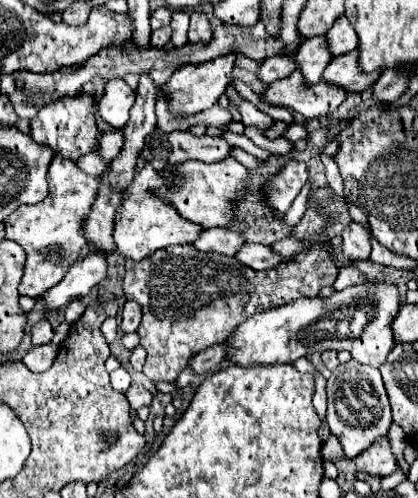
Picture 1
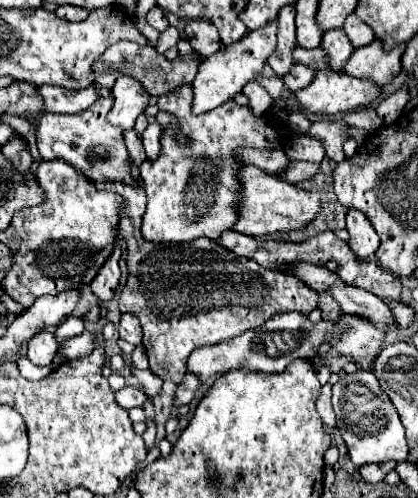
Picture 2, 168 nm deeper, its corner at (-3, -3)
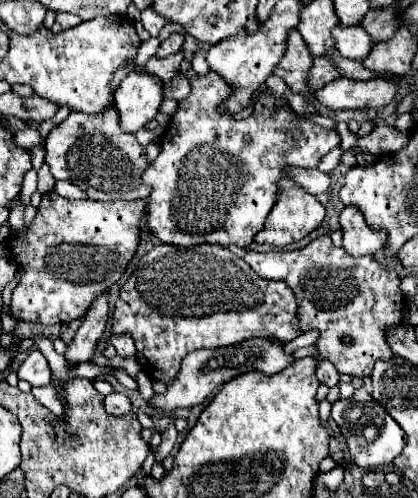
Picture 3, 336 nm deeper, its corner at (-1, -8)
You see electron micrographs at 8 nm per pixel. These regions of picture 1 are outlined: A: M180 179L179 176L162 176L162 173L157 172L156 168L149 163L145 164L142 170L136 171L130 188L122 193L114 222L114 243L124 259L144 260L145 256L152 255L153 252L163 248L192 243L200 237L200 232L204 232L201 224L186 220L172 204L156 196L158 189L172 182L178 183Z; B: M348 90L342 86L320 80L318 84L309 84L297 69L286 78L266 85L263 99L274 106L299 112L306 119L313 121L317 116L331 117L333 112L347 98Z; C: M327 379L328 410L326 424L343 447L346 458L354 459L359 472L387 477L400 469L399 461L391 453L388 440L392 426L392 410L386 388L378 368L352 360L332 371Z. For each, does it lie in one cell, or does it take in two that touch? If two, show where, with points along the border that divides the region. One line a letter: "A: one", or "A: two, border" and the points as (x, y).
A: one
B: one
C: two, border (387, 437), (379, 437), (353, 458)

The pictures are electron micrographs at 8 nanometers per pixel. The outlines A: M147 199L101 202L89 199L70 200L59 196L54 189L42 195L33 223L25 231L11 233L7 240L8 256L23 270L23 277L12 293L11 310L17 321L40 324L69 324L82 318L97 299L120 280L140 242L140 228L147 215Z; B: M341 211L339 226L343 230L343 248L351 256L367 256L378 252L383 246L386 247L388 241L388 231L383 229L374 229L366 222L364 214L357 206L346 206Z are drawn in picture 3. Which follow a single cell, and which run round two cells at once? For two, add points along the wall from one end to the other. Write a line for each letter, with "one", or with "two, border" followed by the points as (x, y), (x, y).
A: one
B: one

